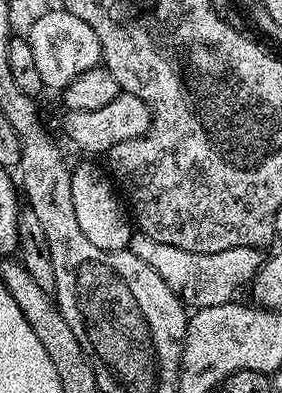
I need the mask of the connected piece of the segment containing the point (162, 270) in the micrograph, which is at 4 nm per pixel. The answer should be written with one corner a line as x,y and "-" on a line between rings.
139,232
133,233
132,239
128,241
128,249
138,256
138,260
142,260
142,264
150,264
150,268
154,268
154,272
166,280
168,287
192,308
233,301
237,297
236,289
243,282
244,285
251,283
266,261
265,251
254,246
226,248
226,252
217,254
195,254
174,248
174,244
158,244
158,240

